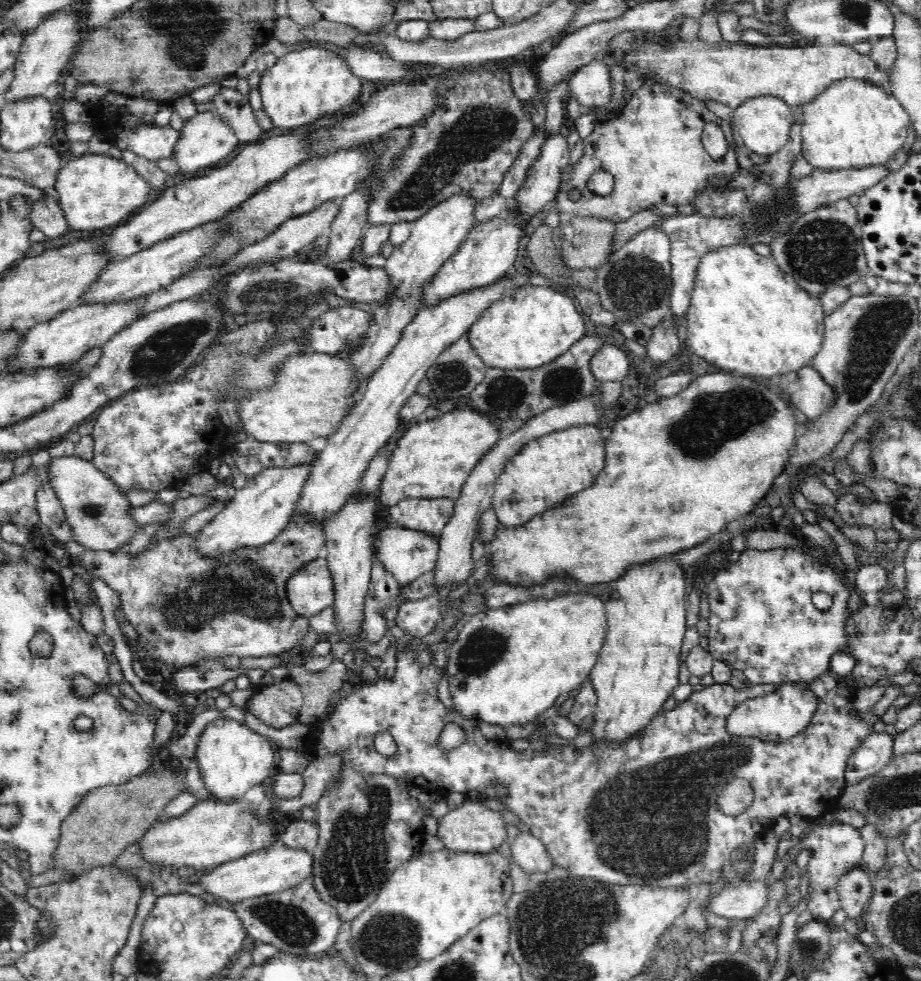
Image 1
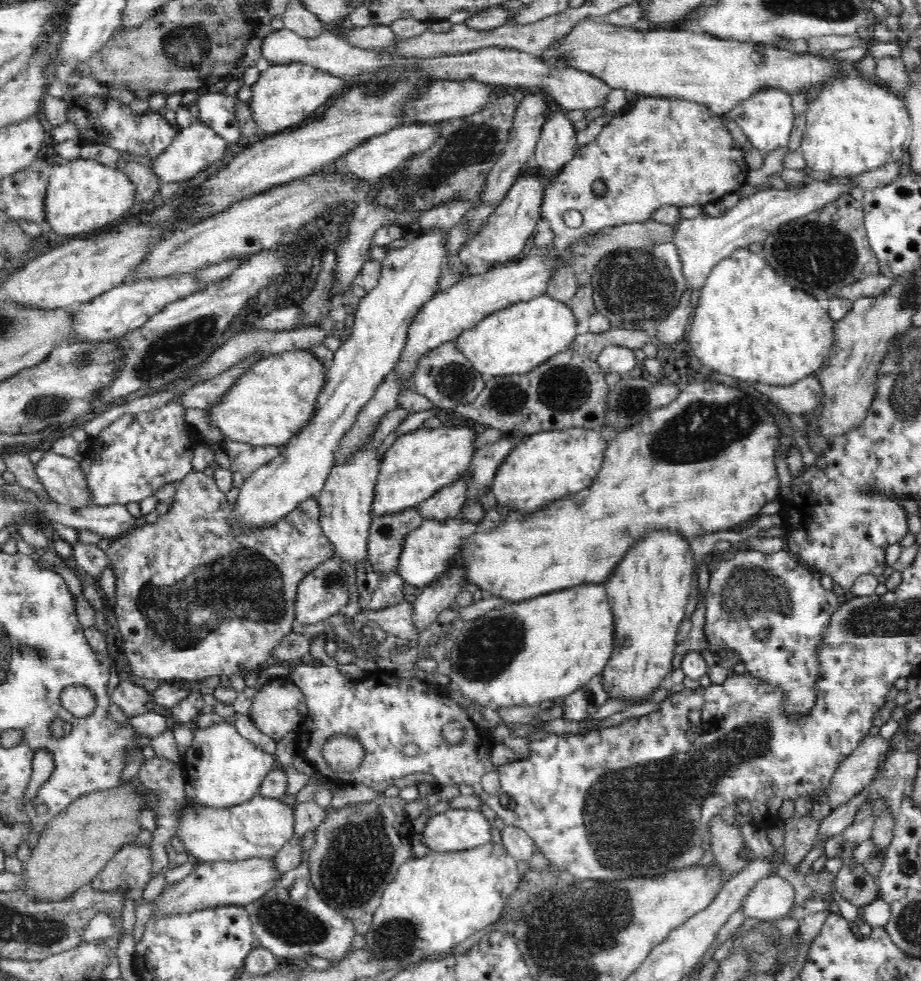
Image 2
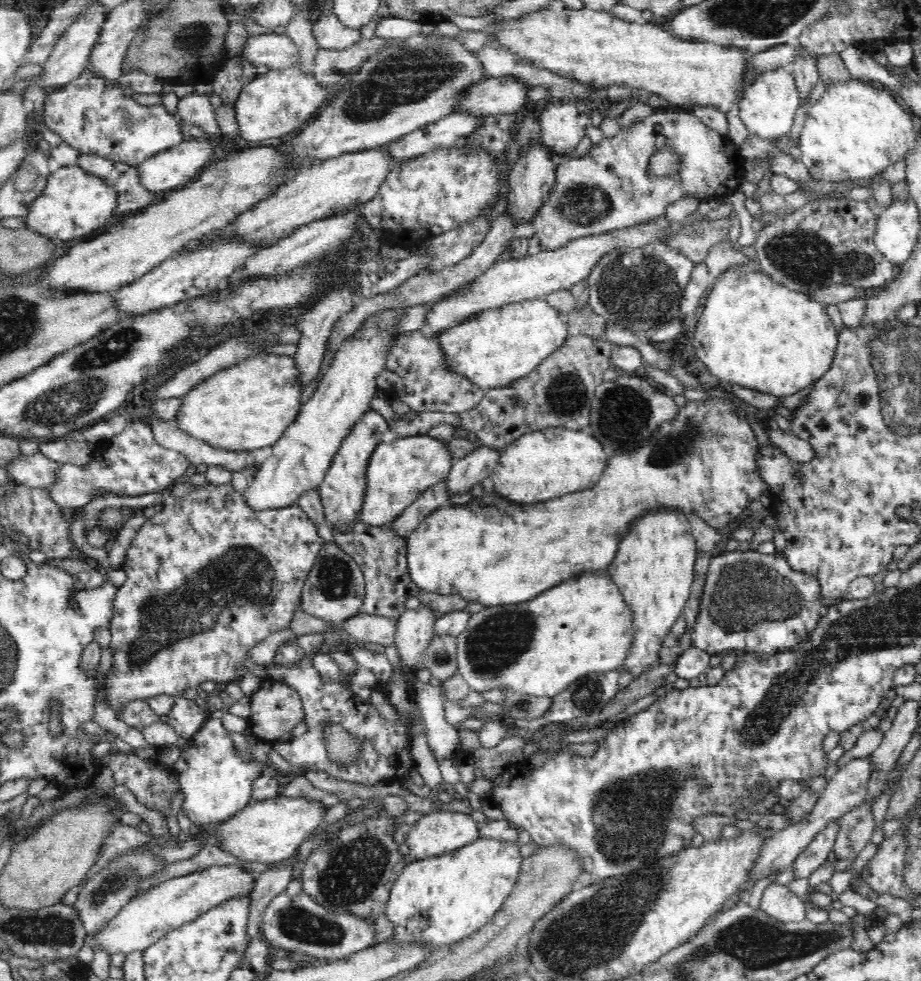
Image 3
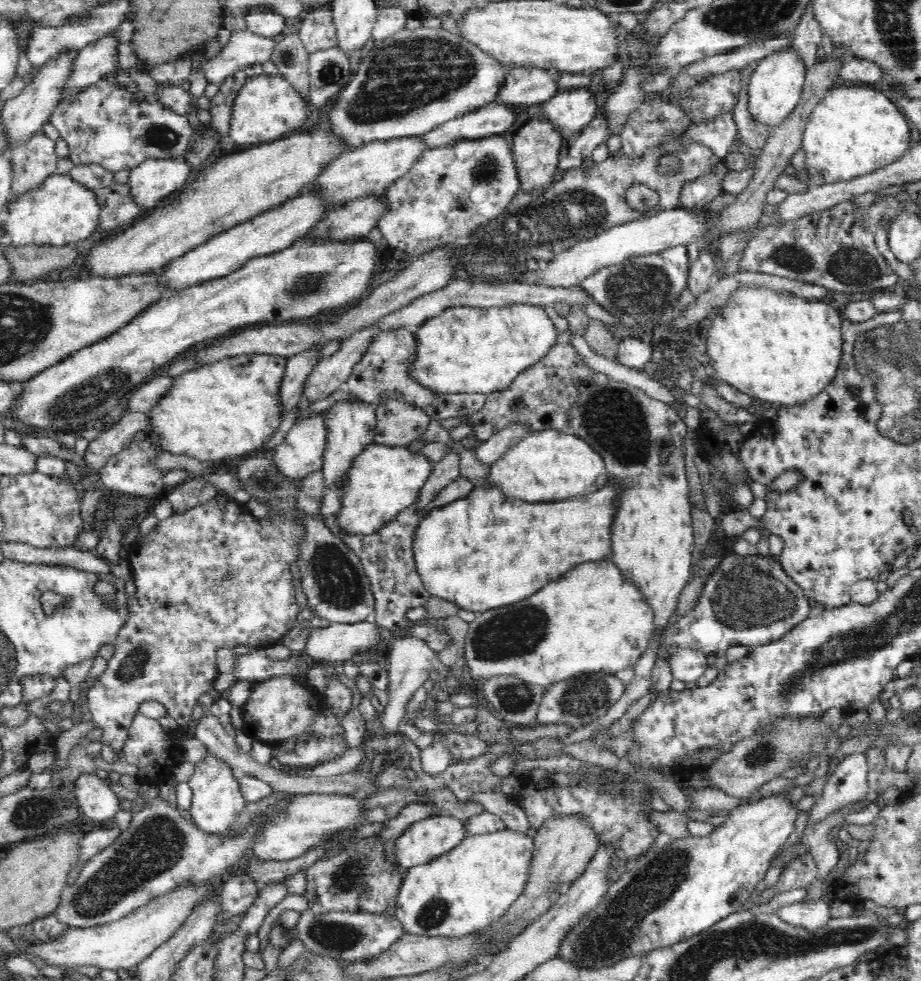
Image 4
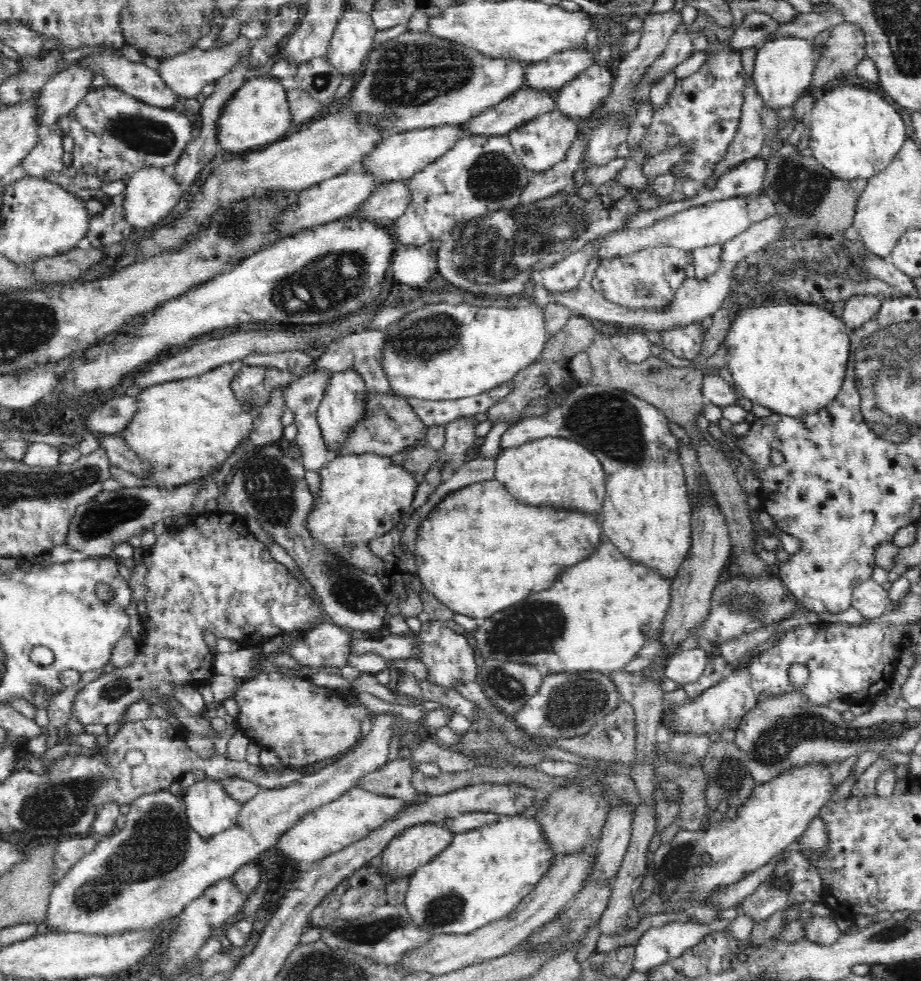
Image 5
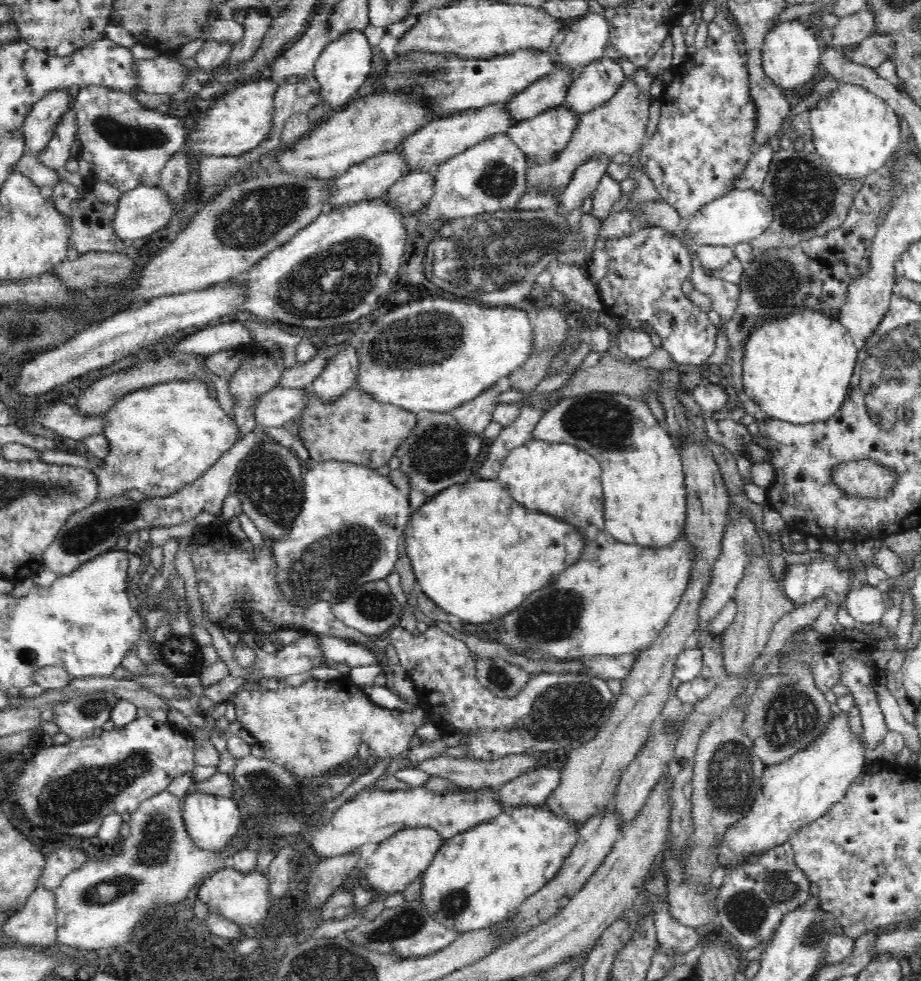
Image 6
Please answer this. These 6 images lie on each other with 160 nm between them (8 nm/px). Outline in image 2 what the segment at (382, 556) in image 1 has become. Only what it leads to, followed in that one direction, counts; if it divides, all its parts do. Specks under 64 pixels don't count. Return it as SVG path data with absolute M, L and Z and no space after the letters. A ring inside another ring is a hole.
M706 380L690 382L671 404L646 413L642 420L615 434L608 442L604 466L592 486L578 494L564 496L562 510L560 500L548 504L548 510L542 508L542 512L534 512L532 516L502 512L502 508L496 506L486 516L490 528L474 526L461 515L444 522L423 520L404 537L397 568L400 578L406 584L423 589L449 567L452 559L462 555L473 589L480 588L485 594L492 592L494 596L518 602L522 598L534 598L582 583L604 583L626 552L650 532L668 530L690 543L696 536L742 524L760 514L764 504L780 497L780 478L776 470L776 460L780 456L778 448L782 446L780 424L762 400L740 388Z

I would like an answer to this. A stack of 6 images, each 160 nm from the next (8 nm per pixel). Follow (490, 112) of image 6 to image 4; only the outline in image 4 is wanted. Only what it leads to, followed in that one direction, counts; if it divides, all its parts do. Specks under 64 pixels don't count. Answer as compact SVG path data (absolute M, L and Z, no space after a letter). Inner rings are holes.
M416 137L375 141L361 148L348 148L346 152L342 152L338 158L334 158L330 164L324 166L320 174L316 176L314 182L306 184L304 190L300 194L308 192L312 193L312 195L318 195L318 197L322 199L322 203L324 203L324 209L328 211L344 207L348 202L355 199L362 199L368 196L380 197L396 180L398 180L398 177L404 176L407 170L412 168L412 164L420 158L420 154L422 154L424 150L428 149L424 147L424 143L420 141L420 138Z

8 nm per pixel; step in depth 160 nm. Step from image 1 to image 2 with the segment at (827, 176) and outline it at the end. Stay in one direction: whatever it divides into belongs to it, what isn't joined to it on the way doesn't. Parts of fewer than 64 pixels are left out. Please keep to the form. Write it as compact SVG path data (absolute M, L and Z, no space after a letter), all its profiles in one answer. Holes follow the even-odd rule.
M850 175L839 177L828 177L828 180L811 179L804 186L794 185L786 190L771 187L758 191L752 196L742 197L738 205L726 209L722 216L710 216L703 211L696 218L680 218L674 224L671 240L678 252L683 280L689 292L700 290L714 264L730 256L736 249L747 248L752 242L762 244L770 234L789 220L812 214L828 204L837 202L843 195L850 194L850 190L855 188L853 178Z

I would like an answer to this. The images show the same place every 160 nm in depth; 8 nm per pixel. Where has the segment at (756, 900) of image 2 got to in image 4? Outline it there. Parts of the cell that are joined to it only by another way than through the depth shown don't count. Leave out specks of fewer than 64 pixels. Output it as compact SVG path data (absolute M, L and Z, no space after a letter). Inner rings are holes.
M822 899L782 904L774 912L784 923L810 929L810 931L822 928L822 925L825 925L831 917L829 904L826 904Z

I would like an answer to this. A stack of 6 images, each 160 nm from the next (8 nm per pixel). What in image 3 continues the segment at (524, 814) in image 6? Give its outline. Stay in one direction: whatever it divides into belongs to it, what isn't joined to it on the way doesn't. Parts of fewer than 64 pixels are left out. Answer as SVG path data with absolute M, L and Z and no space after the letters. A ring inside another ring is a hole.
M481 836L478 840L474 840L472 844L466 844L466 846L458 848L458 850L451 853L448 852L436 856L422 857L418 860L408 859L403 871L400 873L400 876L398 876L394 886L392 886L392 889L390 890L390 896L388 896L385 906L386 916L388 916L390 924L394 926L393 936L389 939L392 939L394 944L417 944L417 946L421 946L423 950L428 950L426 955L429 956L433 947L450 946L451 944L456 944L457 942L460 942L460 940L464 940L469 938L469 936L476 934L480 928L490 924L492 917L502 908L506 897L512 893L523 861L523 858L520 855L520 847L520 843L512 844L511 842L503 842L502 840Z

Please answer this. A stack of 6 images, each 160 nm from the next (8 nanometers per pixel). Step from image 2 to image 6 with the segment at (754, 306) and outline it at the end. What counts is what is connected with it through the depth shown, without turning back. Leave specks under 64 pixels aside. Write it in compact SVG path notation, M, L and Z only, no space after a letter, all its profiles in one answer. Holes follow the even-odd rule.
M795 308L782 317L768 317L746 336L743 346L743 392L770 418L792 424L806 424L826 420L845 408L845 398L860 350L848 329L839 319L829 318L824 312L811 308Z

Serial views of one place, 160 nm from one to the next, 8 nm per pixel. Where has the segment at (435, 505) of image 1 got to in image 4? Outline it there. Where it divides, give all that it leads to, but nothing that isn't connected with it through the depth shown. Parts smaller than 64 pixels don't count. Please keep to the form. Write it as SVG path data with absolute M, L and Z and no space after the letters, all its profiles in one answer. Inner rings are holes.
M510 424L485 440L475 448L476 460L480 464L492 466L496 460L500 460L507 450L510 450L512 445L518 444L518 441L528 434L525 426L520 424Z

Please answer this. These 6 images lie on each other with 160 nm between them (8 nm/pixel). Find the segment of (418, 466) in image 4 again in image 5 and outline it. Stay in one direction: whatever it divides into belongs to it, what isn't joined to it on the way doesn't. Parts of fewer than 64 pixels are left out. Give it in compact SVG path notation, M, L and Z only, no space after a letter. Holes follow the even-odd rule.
M342 453L332 457L319 472L322 483L320 498L315 496L314 510L308 518L308 531L326 543L330 551L344 561L376 575L382 561L369 549L369 540L394 528L405 512L411 510L418 479L404 464L394 464L390 455L380 453Z

